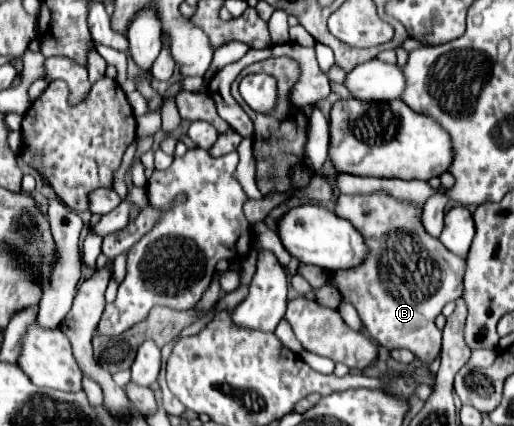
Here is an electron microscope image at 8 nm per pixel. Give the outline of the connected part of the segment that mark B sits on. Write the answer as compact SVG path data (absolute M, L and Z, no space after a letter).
M372 192L372 194L340 194L336 196L334 214L346 218L354 224L354 228L364 236L368 246L368 254L362 264L346 270L334 270L334 280L338 284L342 300L348 300L360 314L370 338L388 348L406 348L414 352L416 360L422 364L432 364L442 346L442 332L436 328L434 318L442 312L444 304L462 296L462 278L466 260L446 250L446 246L430 236L422 226L422 208L414 206L412 202L398 200L386 192Z

